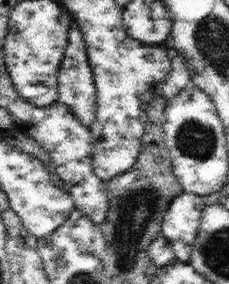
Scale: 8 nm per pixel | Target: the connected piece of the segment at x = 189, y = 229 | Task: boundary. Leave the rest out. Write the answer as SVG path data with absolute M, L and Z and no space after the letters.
M185 191L171 199L162 218L161 230L171 243L177 261L188 263L205 207L202 196Z

